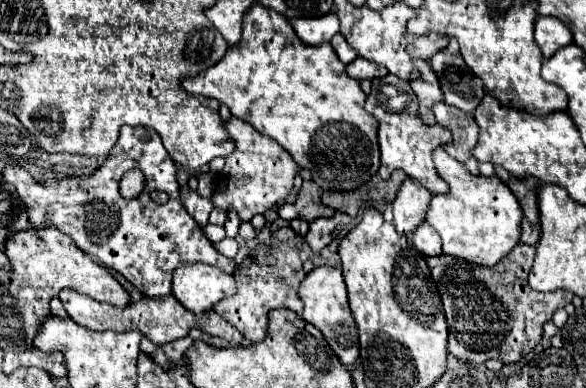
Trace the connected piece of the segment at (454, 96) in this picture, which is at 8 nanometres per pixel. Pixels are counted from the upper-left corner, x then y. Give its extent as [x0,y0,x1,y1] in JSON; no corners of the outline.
[428,50,484,112]

